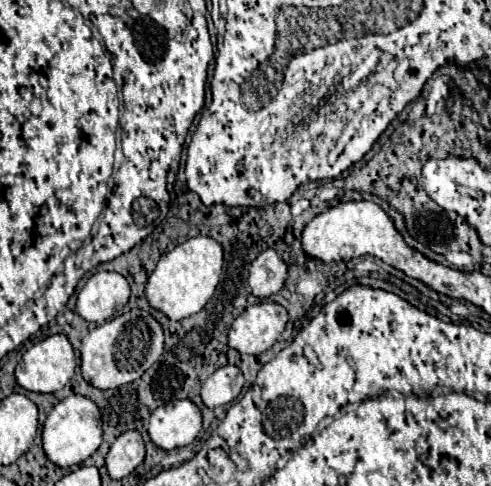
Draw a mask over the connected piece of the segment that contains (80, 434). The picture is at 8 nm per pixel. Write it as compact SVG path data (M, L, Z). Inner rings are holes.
M70 395L62 399L44 421L42 443L48 459L58 467L74 467L86 461L102 443L102 413L98 405L84 395Z

